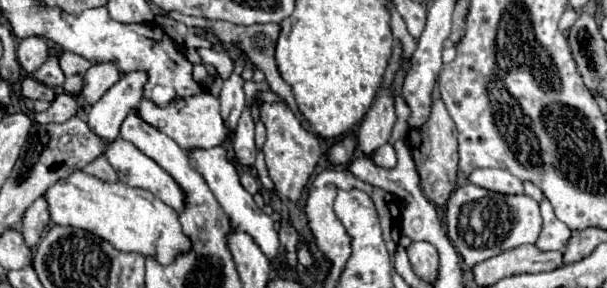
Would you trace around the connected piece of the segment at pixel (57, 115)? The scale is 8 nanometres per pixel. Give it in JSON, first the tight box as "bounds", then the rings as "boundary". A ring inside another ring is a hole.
{"bounds":[35,92,79,124],"boundary":[[[61,92],[57,94],[57,98],[53,100],[51,108],[43,114],[35,114],[35,120],[39,124],[49,124],[49,122],[67,122],[69,118],[73,118],[79,110],[79,104],[75,100],[75,96],[71,96],[69,92]]]}

